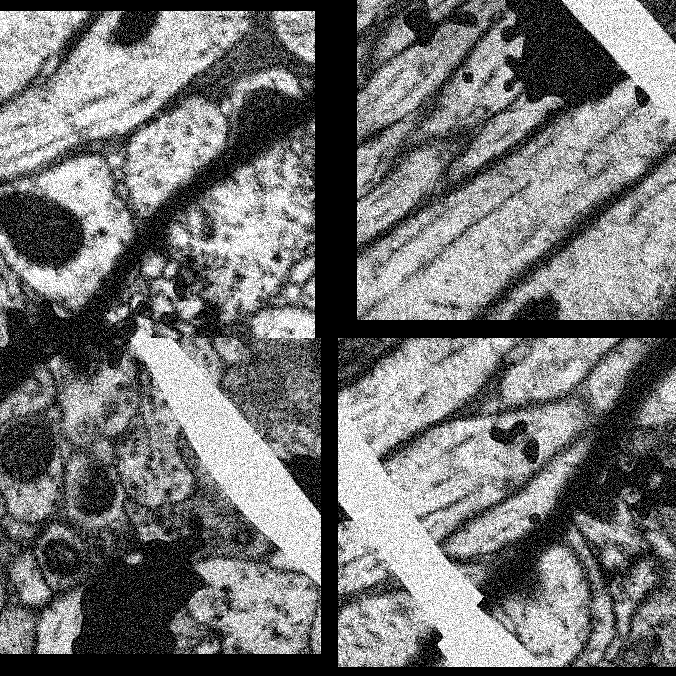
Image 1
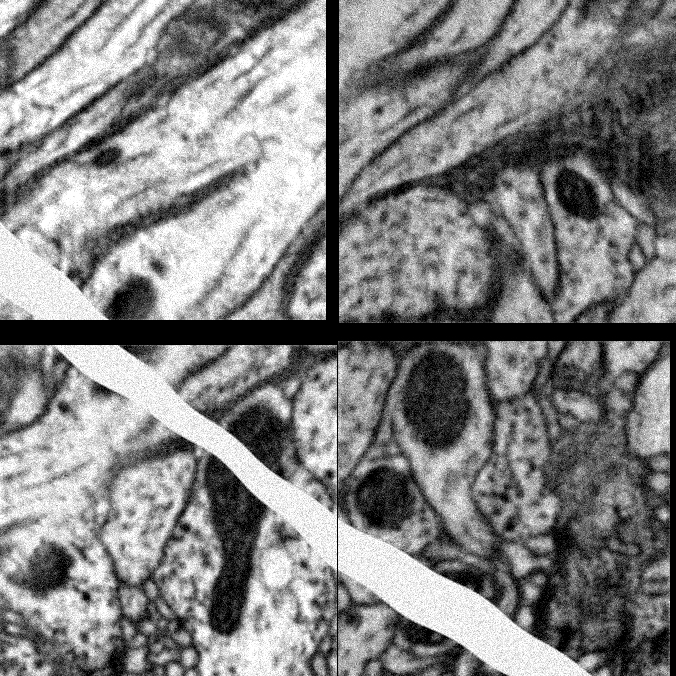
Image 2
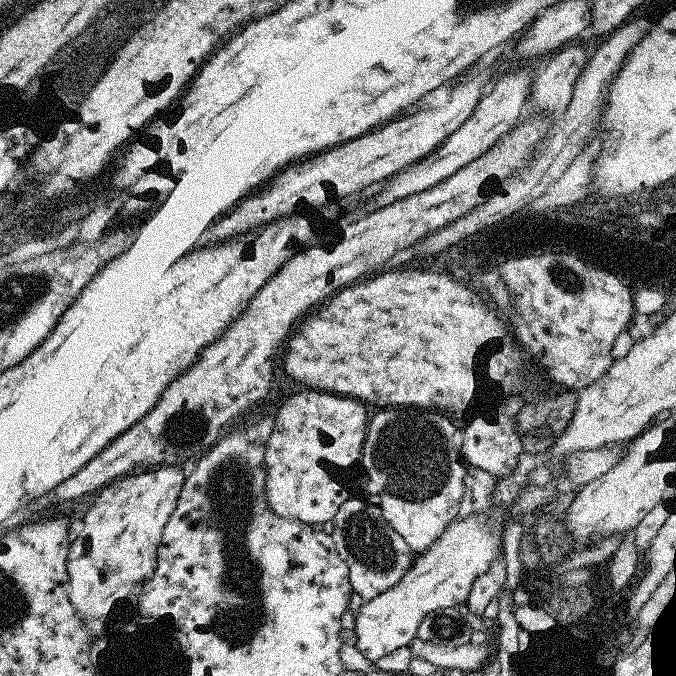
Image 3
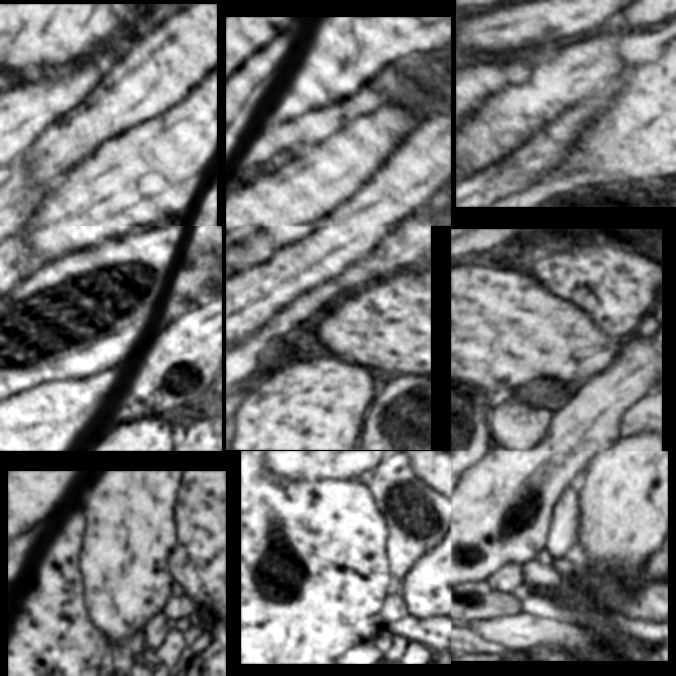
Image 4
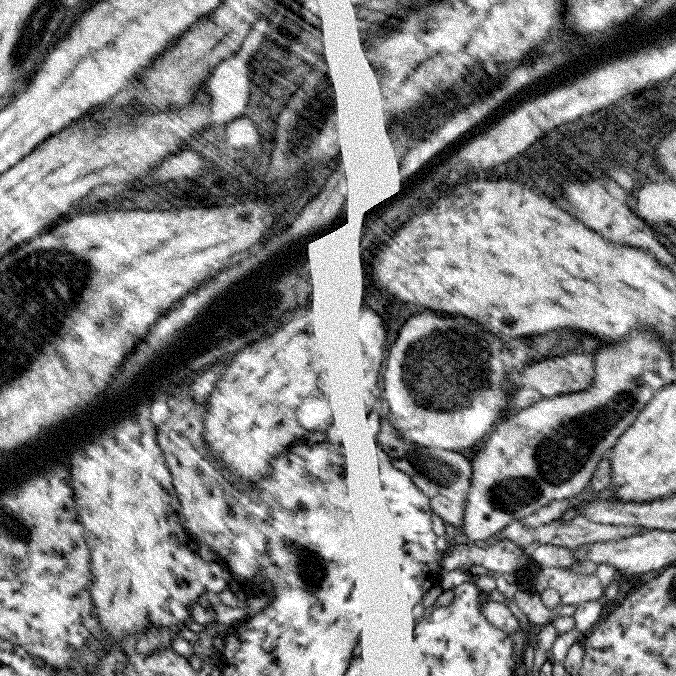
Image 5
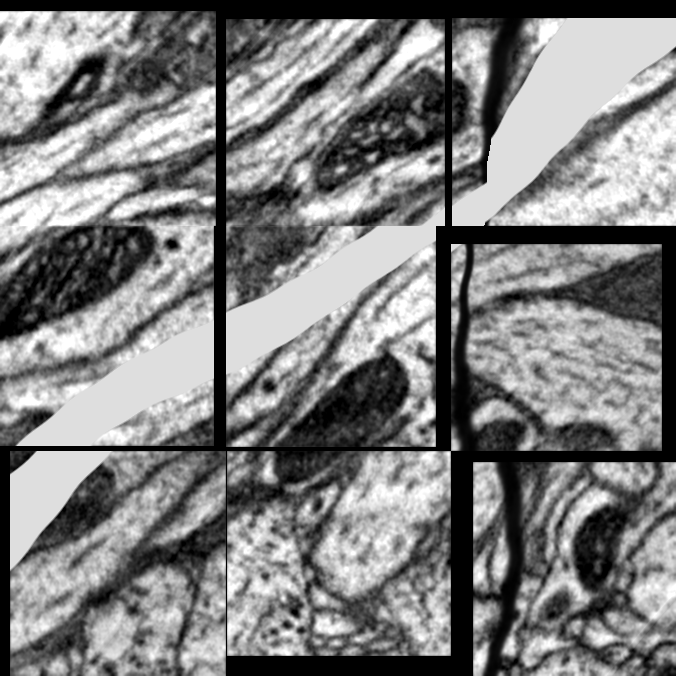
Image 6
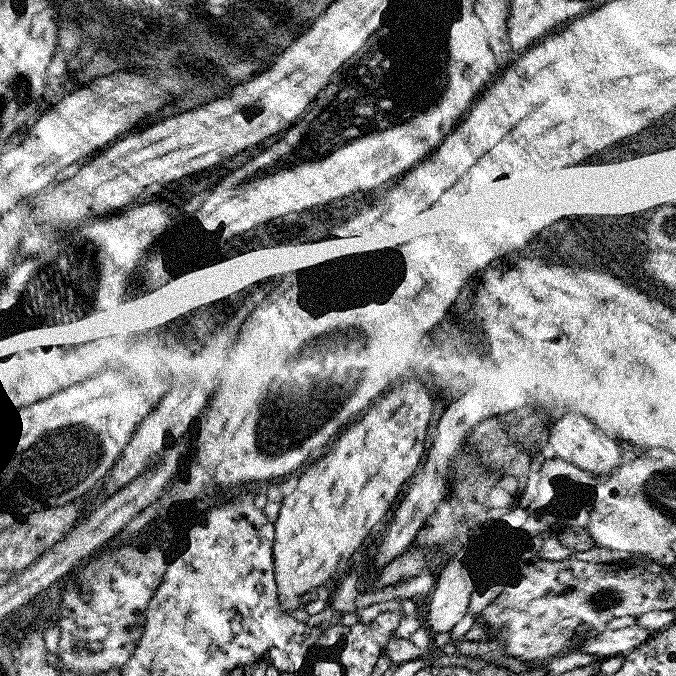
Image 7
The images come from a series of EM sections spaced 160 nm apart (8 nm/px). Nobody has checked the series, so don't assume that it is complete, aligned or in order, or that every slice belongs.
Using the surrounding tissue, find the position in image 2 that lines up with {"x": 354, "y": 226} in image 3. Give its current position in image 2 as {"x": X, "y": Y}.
{"x": 392, "y": 142}

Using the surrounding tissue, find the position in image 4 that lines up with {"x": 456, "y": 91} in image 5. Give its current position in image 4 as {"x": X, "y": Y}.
{"x": 422, "y": 159}

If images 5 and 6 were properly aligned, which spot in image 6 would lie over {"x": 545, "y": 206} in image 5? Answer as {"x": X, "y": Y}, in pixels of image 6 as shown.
{"x": 622, "y": 318}

